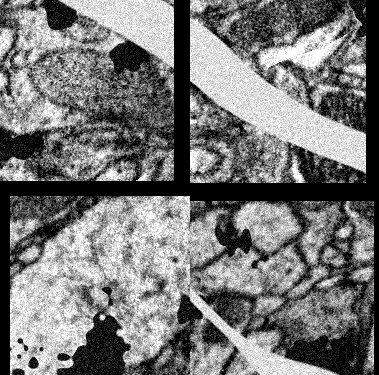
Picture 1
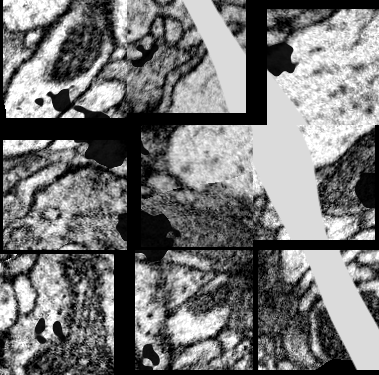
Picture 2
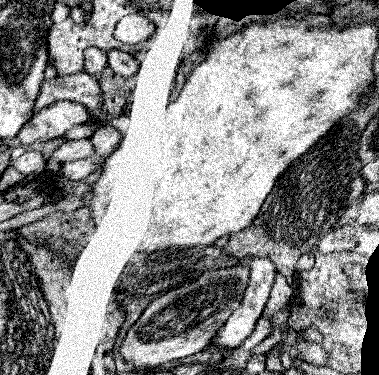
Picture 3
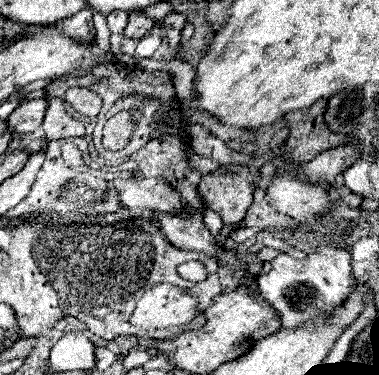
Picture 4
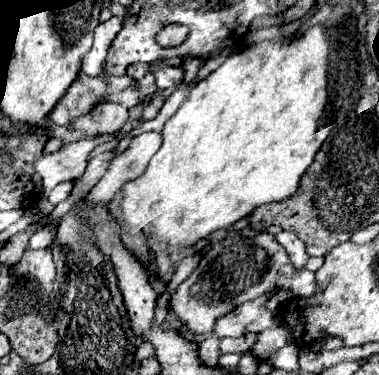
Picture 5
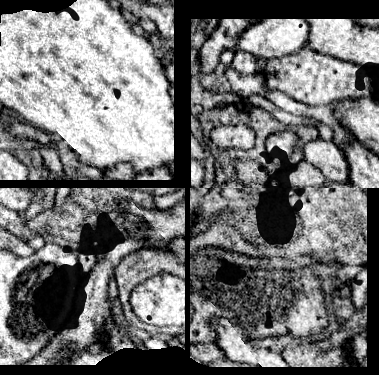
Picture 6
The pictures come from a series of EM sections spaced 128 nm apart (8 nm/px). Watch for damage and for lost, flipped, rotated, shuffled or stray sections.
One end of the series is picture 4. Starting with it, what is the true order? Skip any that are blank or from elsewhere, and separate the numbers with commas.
4, 6, 1, 2, 3, 5

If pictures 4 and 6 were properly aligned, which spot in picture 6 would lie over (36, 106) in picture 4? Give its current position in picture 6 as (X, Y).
(336, 154)

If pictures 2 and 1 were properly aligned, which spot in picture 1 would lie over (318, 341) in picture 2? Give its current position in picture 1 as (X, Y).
(308, 175)

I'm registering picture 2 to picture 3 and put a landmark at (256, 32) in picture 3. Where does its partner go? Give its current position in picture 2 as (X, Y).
(340, 33)

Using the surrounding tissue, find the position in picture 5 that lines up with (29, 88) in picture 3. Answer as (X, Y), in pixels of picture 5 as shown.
(68, 85)

